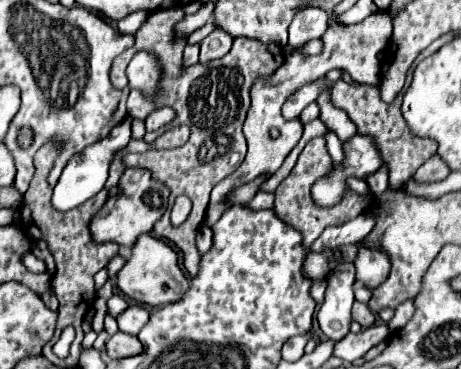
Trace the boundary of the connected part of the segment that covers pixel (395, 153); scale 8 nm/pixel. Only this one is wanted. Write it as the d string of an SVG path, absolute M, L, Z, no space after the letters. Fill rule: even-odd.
M338 80L332 90L332 104L336 108L342 108L348 118L358 126L358 132L362 136L370 136L376 142L376 148L382 156L382 160L388 164L389 170L389 187L392 190L402 190L404 184L414 176L414 172L436 152L436 144L434 140L424 140L418 136L412 136L404 116L402 116L402 102L392 102L386 104L380 98L380 90L376 86L368 86L368 84L360 84L360 82L344 82Z

